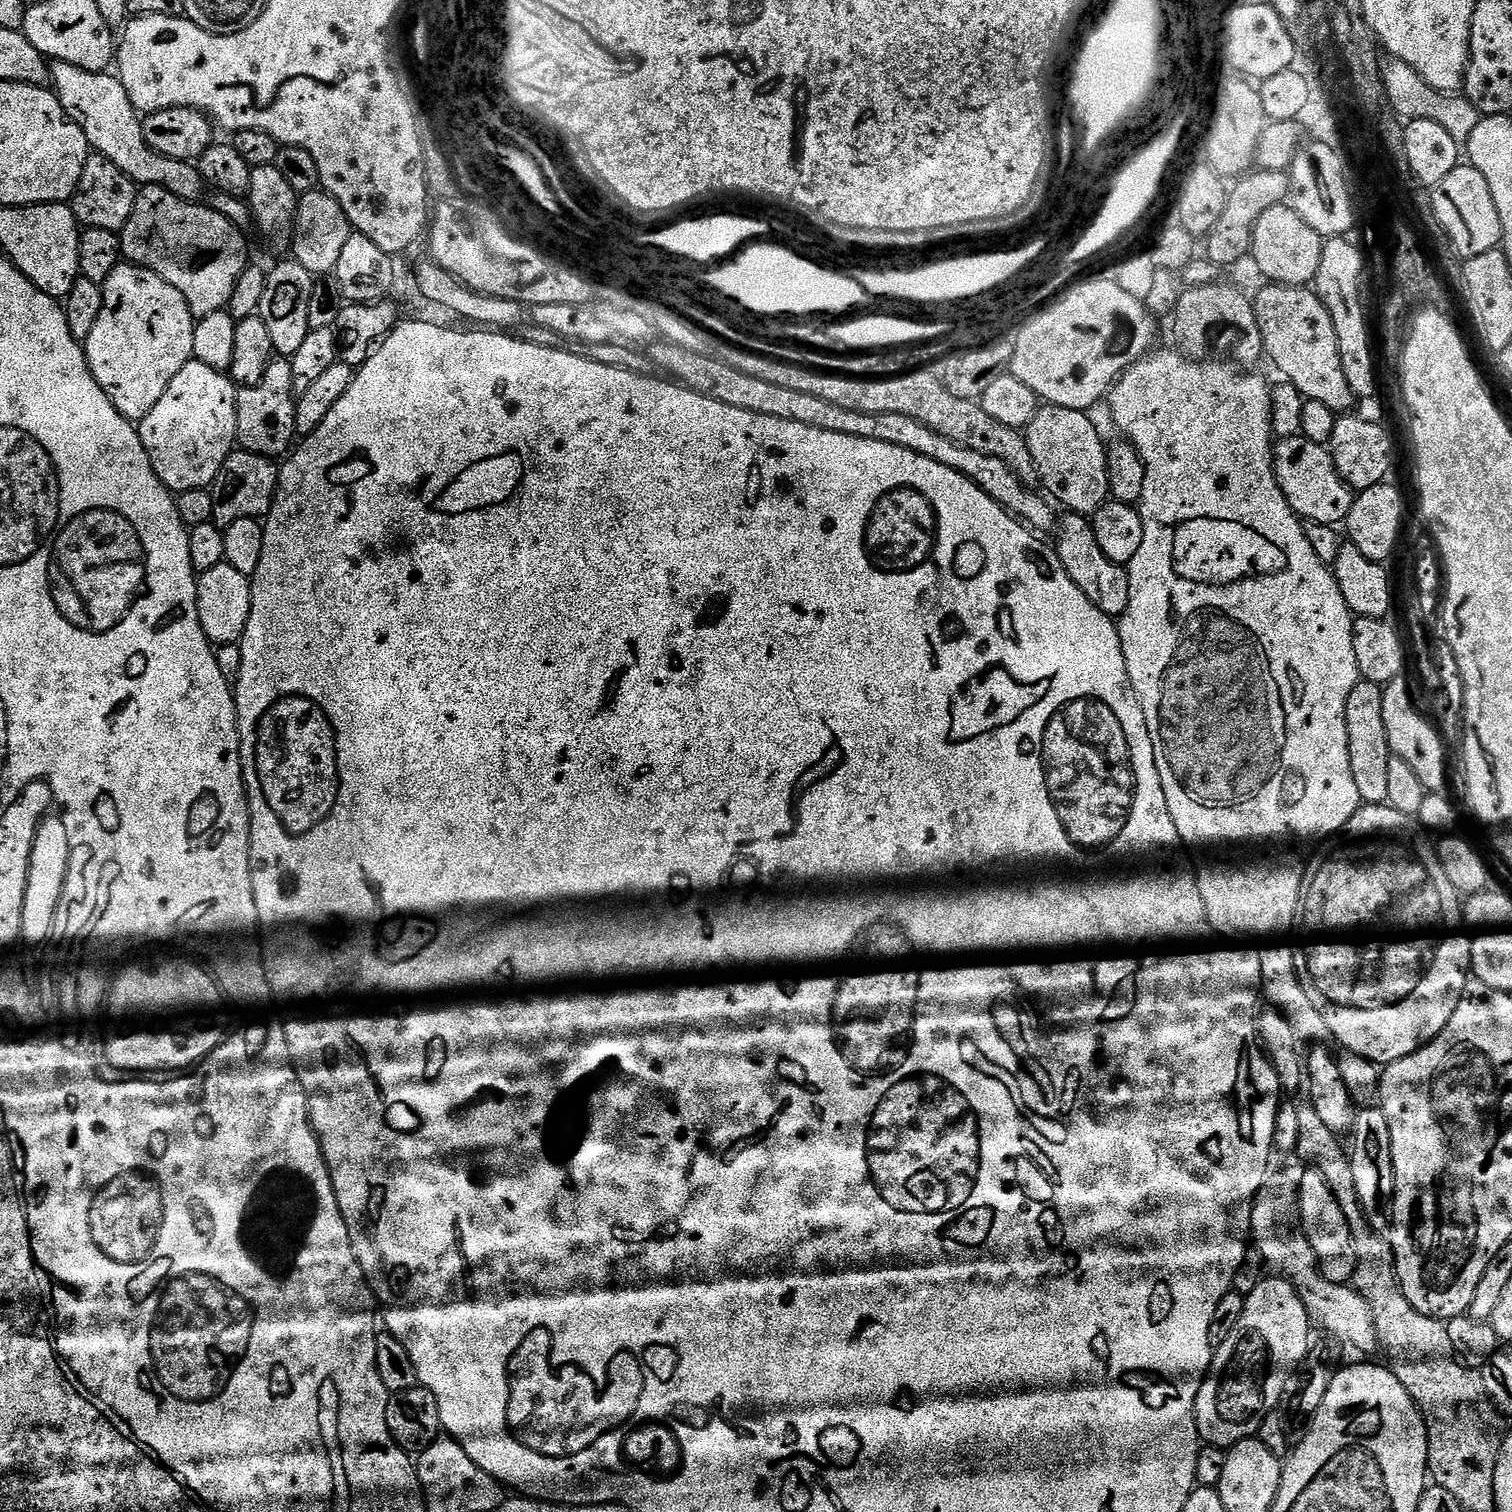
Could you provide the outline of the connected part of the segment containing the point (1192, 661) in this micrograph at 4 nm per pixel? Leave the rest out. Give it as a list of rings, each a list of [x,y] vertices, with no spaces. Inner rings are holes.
[[[1153,350],[1125,370],[1107,397],[1109,410],[1116,411],[1113,422],[1124,424],[1123,439],[1139,450],[1146,470],[1146,486],[1138,505],[1144,527],[1142,546],[1138,546],[1138,554],[1134,554],[1126,566],[1130,602],[1124,615],[1119,617],[1118,627],[1128,677],[1142,706],[1150,742],[1154,742],[1154,762],[1158,766],[1158,778],[1162,778],[1170,818],[1174,818],[1174,826],[1178,826],[1178,834],[1185,845],[1213,848],[1224,859],[1217,864],[1208,864],[1198,872],[1208,920],[1221,937],[1276,936],[1283,928],[1291,929],[1295,925],[1306,867],[1304,851],[1308,844],[1315,845],[1336,835],[1362,807],[1358,785],[1350,770],[1350,746],[1346,738],[1346,698],[1350,698],[1350,690],[1354,690],[1362,677],[1358,658],[1354,655],[1354,617],[1346,606],[1346,598],[1342,598],[1333,569],[1324,564],[1314,546],[1310,546],[1300,517],[1290,502],[1286,502],[1278,486],[1272,431],[1272,388],[1262,377],[1251,376],[1248,373],[1251,371],[1241,370],[1232,362],[1223,364],[1220,360],[1223,359],[1198,361],[1179,350]],[[1255,856],[1264,860],[1251,864],[1248,860]]]

